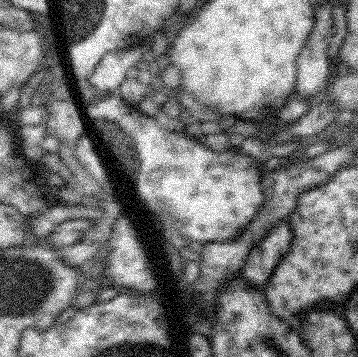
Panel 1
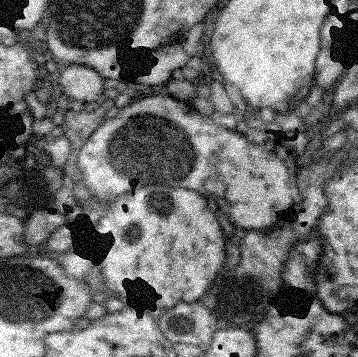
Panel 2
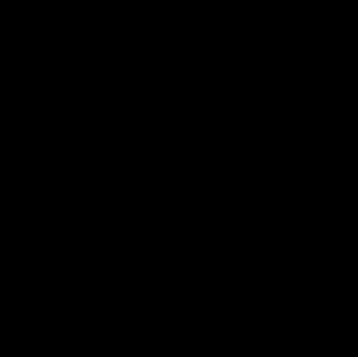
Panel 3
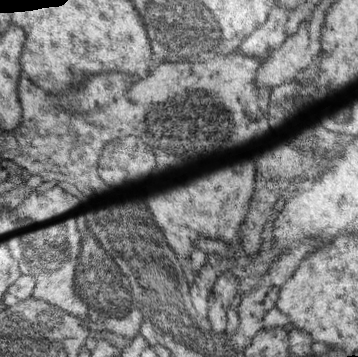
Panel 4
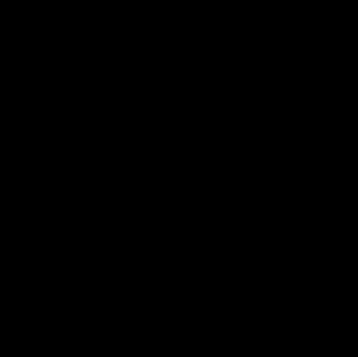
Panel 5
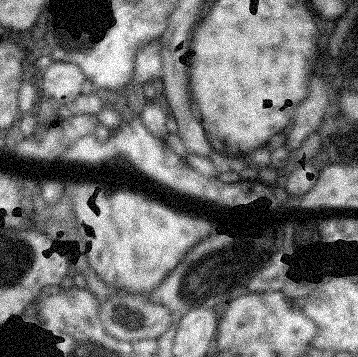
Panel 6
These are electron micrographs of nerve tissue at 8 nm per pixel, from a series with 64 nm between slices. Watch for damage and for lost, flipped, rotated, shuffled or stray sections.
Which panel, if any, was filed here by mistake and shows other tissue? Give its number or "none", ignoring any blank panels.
4

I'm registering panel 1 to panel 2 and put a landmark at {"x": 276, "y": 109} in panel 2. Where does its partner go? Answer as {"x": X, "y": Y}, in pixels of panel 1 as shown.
{"x": 241, "y": 117}

